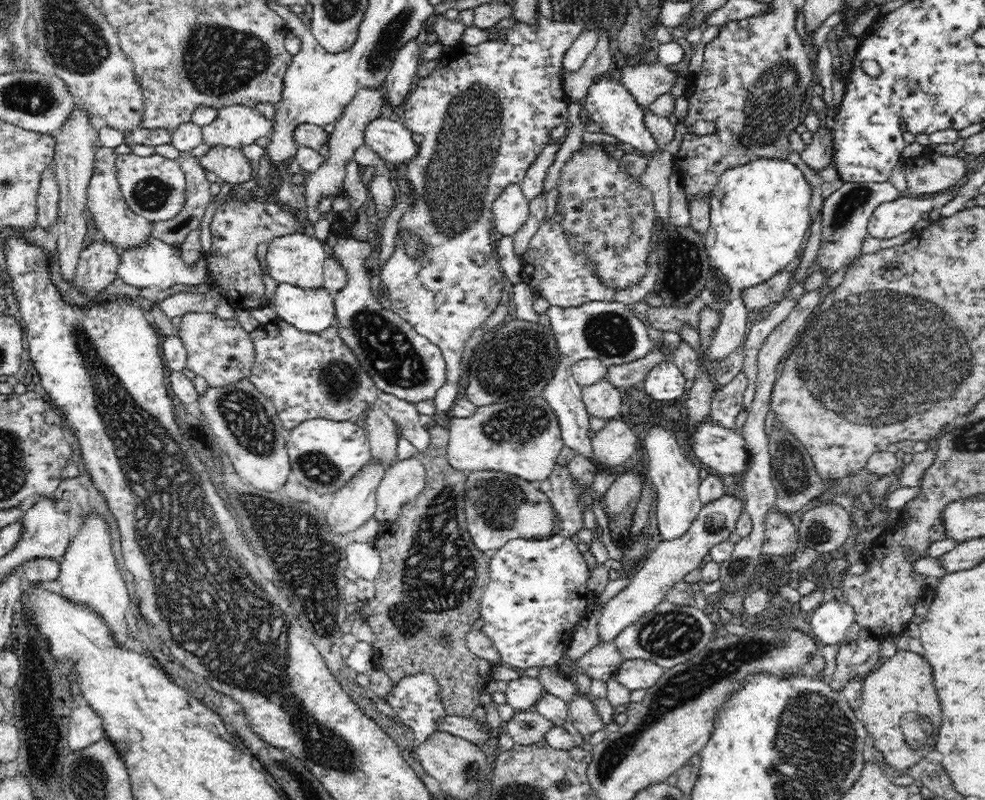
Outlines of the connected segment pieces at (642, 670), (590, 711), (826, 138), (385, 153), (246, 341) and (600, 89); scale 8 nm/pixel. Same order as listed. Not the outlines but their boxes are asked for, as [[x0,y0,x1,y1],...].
[[617,659,664,690],[568,694,603,736],[801,124,834,172],[364,117,418,165],[178,312,255,388],[582,78,658,158]]

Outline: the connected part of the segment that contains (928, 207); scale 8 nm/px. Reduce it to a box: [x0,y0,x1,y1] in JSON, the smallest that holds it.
[867,184,962,240]

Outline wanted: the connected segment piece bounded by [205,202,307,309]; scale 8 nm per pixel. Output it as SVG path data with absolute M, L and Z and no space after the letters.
M227 202L219 205L214 212L212 222L210 223L210 231L212 233L212 247L206 252L206 269L215 284L220 286L221 290L230 295L230 300L244 308L255 309L258 306L265 305L266 286L262 281L264 278L262 268L256 257L258 245L262 243L269 244L276 238L287 235L304 233L306 222L300 222L296 214L292 213L290 208L285 208L282 204L272 202L248 202L248 204L238 204L238 202Z

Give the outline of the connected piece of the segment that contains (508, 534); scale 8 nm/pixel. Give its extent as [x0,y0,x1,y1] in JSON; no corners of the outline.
[465,471,559,555]

